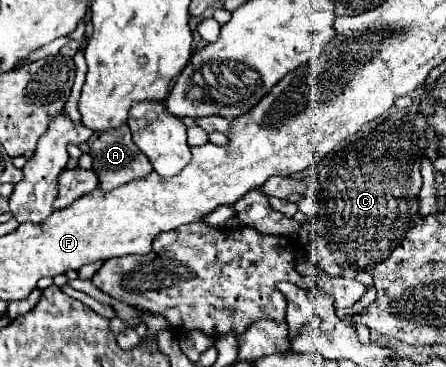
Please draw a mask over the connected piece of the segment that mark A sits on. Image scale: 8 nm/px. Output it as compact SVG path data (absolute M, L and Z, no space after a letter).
M122 124L116 130L106 130L100 134L94 132L88 140L88 146L90 146L90 154L94 156L94 172L102 178L102 182L100 182L102 190L114 190L130 180L144 178L144 176L148 176L148 172L152 172L150 160L132 142L132 134L130 134L130 128L126 124Z

